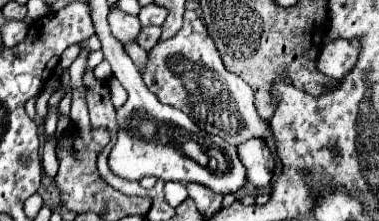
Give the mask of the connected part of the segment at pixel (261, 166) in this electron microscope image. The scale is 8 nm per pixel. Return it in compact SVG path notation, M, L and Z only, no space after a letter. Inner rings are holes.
M253 137L243 145L237 145L237 155L247 171L249 183L253 183L257 189L269 185L277 162L263 139Z

